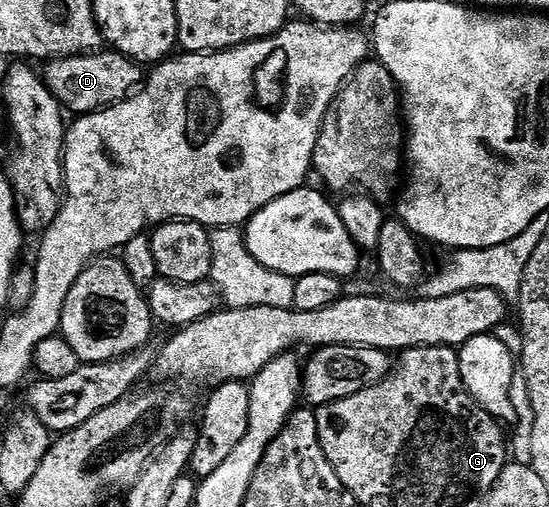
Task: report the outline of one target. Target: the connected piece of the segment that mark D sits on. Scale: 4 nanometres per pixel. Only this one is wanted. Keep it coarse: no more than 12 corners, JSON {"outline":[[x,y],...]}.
{"outline":[[118,52],[49,61],[44,79],[67,113],[126,99],[144,72]]}

